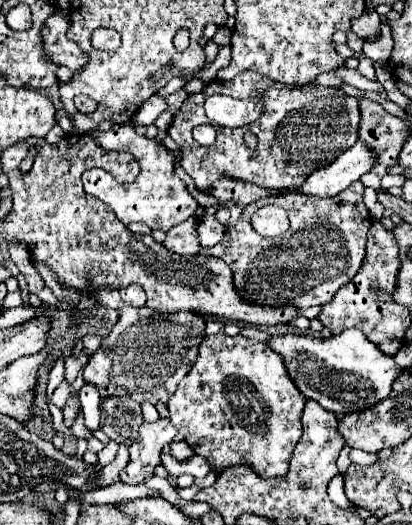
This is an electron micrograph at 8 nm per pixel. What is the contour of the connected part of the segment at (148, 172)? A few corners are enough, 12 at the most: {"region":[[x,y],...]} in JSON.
{"region":[[131,123],[93,131],[141,163],[135,183],[101,168],[84,191],[121,223],[169,231],[199,209],[175,175],[177,155]]}

